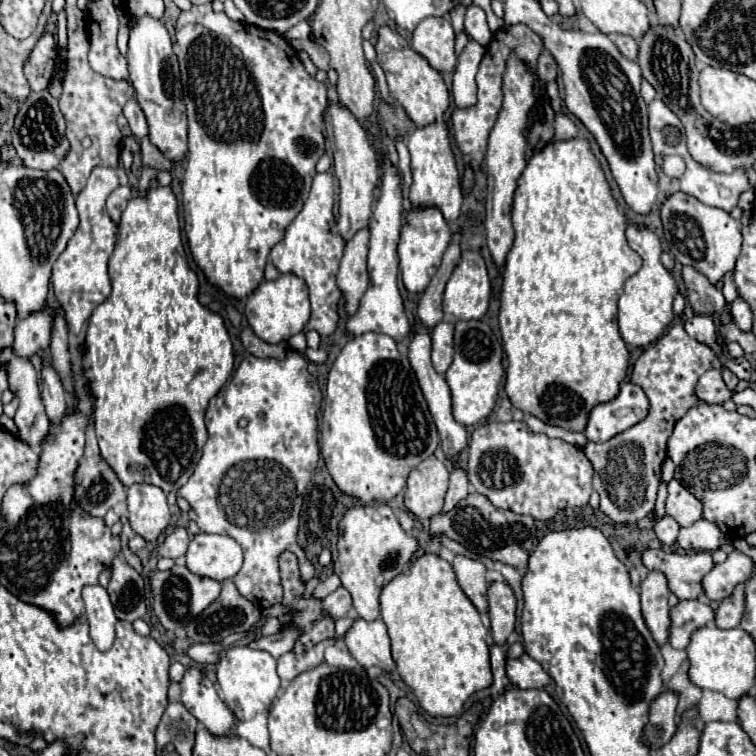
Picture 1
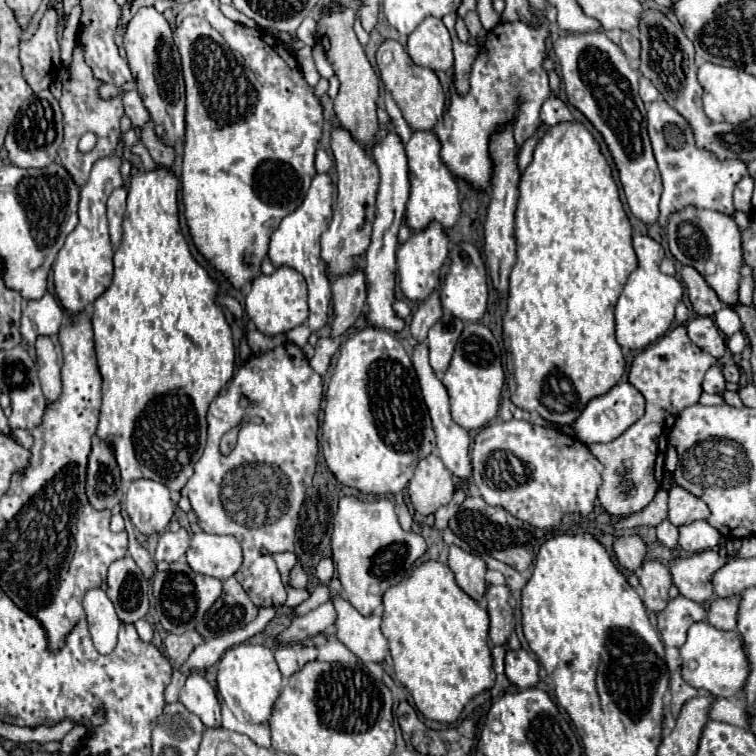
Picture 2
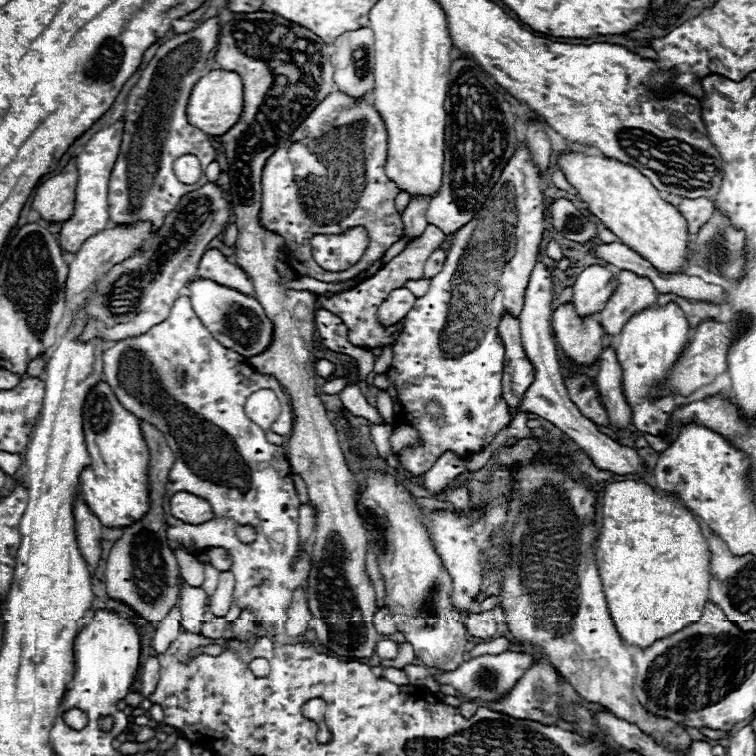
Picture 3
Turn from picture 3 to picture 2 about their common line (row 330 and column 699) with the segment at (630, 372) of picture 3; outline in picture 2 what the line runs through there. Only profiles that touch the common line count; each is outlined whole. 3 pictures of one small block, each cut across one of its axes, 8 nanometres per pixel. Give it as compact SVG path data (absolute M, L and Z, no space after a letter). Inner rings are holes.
M694 622L688 630L686 642L680 646L682 660L682 678L696 690L706 690L714 696L730 698L738 694L748 678L748 658L742 644L742 638L736 630L724 632L708 622Z

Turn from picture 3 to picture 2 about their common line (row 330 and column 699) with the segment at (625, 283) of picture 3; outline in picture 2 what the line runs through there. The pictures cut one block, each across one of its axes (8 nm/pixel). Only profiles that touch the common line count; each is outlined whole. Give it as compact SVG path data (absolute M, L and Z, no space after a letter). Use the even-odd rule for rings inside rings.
M680 594L668 600L666 608L658 612L658 632L666 646L680 648L686 642L686 630L700 620L706 620L706 610Z

